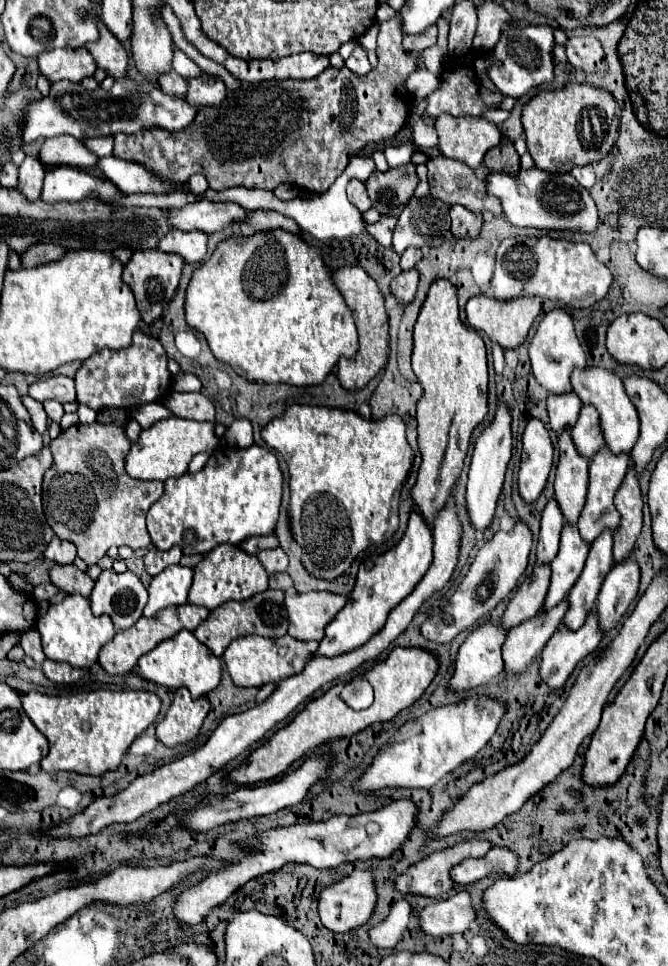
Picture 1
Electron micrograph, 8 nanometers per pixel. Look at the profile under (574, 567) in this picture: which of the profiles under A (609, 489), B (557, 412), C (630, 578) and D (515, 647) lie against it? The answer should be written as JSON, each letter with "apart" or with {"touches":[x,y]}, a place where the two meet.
{"A":{"touches":[581,536]},"B":"apart","C":"apart","D":{"touches":[554,605]}}

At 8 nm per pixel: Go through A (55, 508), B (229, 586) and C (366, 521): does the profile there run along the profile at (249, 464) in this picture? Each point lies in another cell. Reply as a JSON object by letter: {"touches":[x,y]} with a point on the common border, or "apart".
{"A":{"touches":[146,513]},"B":{"touches":[221,544]},"C":{"touches":[273,451]}}

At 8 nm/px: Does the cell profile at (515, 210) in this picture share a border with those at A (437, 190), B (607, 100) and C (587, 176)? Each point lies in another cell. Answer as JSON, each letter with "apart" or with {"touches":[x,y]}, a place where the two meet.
{"A":{"touches":[489,193]},"B":{"touches":[551,171]},"C":{"touches":[578,182]}}

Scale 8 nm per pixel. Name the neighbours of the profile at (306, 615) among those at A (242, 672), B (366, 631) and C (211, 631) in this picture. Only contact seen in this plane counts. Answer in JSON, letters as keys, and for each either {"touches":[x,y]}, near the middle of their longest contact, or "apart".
{"A":{"touches":[302,640]},"B":{"touches":[333,618]},"C":{"touches":[287,612]}}

